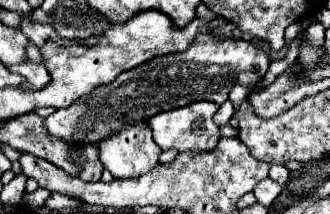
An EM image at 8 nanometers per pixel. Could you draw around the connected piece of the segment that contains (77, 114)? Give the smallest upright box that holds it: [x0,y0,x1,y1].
[44,32,268,144]

